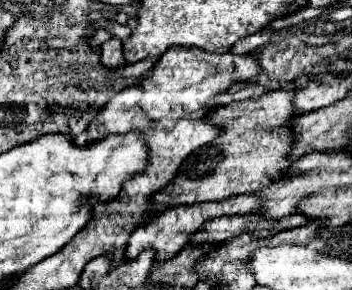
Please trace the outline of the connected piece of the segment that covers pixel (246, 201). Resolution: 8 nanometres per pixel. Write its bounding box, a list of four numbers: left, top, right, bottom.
[126,195,258,263]

